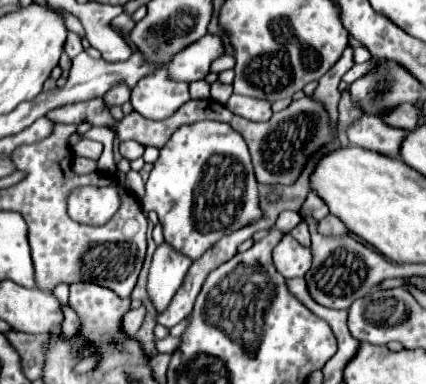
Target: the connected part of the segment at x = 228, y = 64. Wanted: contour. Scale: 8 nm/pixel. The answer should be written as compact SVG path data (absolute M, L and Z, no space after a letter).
M222 55L217 58L210 66L210 72L220 73L227 69L233 69L235 66L234 57L231 55Z

